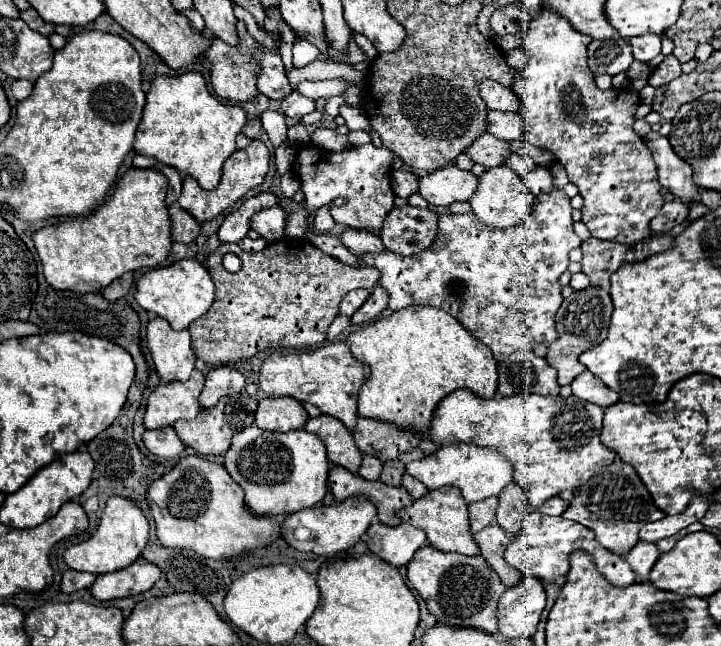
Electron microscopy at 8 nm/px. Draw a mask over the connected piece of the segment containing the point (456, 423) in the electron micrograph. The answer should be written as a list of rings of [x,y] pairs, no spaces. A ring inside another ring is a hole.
[[[463,388],[439,402],[429,424],[429,438],[439,444],[469,442],[497,448],[513,464],[513,478],[533,506],[541,506],[565,488],[579,488],[595,472],[615,460],[615,452],[599,442],[603,408],[577,398],[517,394],[493,396],[489,400]]]

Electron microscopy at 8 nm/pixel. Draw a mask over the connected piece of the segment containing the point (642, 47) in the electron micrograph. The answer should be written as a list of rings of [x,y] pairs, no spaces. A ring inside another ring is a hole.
[[[645,34],[645,36],[631,38],[629,44],[633,46],[635,60],[641,60],[641,62],[649,62],[661,52],[661,38],[657,34]]]

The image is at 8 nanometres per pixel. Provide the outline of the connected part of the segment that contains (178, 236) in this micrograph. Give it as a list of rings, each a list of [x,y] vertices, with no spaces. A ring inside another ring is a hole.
[[[179,204],[169,206],[169,214],[173,220],[173,240],[175,242],[189,244],[199,236],[201,224],[187,210],[183,210]]]

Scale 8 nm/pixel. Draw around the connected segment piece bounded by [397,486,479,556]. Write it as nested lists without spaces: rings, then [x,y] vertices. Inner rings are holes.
[[[443,486],[443,488],[427,492],[423,498],[415,500],[411,506],[397,510],[397,516],[403,522],[423,530],[427,534],[429,544],[433,544],[441,552],[461,552],[461,554],[467,554],[467,556],[479,554],[479,546],[475,544],[475,540],[471,536],[471,530],[469,530],[467,502],[455,486]]]

